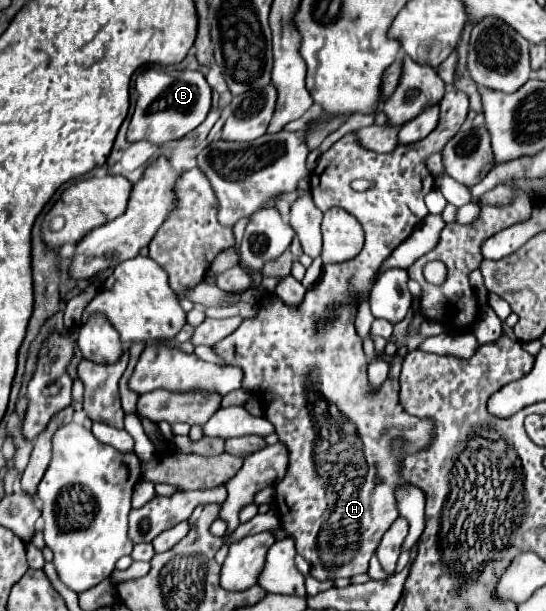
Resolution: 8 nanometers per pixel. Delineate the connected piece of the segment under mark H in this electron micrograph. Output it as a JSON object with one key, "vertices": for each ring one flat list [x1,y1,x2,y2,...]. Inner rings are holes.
{"vertices":[[452,90,446,92,440,100,440,120,438,126,422,140,412,144,398,144,388,154,376,154,364,148,354,132,342,136,330,150,322,152,318,166,310,174,310,190,314,202,320,210,330,206,340,206,348,210,364,228,366,246,362,252,340,264,326,264,322,268,320,280,308,288,304,300,298,306,286,306,278,296,268,304,260,306,254,318,242,320,240,328,212,346,212,352,230,366,238,366,244,372,242,390,252,394,262,394,266,404,264,416,276,426,278,438,290,450,290,466,282,482,276,484,276,504,282,518,282,528,296,538,298,554,310,562,310,576,314,578,352,578,368,570,372,552,376,550,380,538,398,518,396,504,392,500,392,488,400,482,396,474,396,460,390,454,390,440,394,436,408,438,406,452,414,454,434,440,434,422,430,418,408,416,398,406,398,382,386,380,376,394,370,394,366,384,368,358,362,352,362,340,354,330,354,318,358,312,360,298,370,296,370,290,376,282,378,270,392,250,406,240,414,226,428,216,424,206,424,196,434,188,434,176,426,168,426,158,442,148,458,134,462,122,468,114,468,96,464,92],[356,178,372,180,374,186,366,192,354,192,350,182],[356,432,364,448,356,448],[324,498,324,514,318,518,318,500]]}

